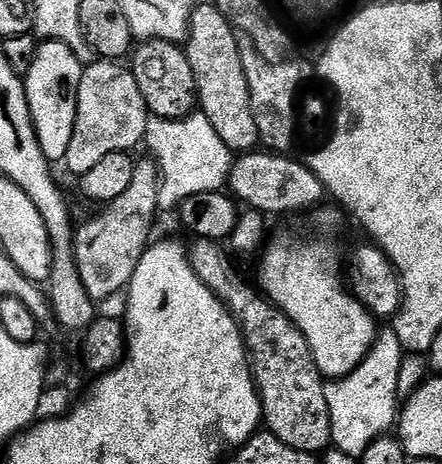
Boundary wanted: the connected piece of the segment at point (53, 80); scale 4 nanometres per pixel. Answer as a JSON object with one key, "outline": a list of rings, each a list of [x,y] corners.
{"outline":[[[43,41],[34,53],[32,64],[24,72],[26,99],[36,140],[40,142],[40,152],[44,152],[51,164],[64,163],[72,141],[76,128],[77,93],[83,69],[84,63],[76,60],[76,56],[64,44]]]}

